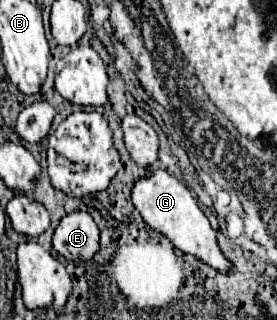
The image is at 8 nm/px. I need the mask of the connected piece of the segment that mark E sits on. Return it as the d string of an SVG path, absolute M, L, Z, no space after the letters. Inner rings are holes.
M89 212L65 214L55 228L53 248L69 262L91 260L99 250L99 228Z

